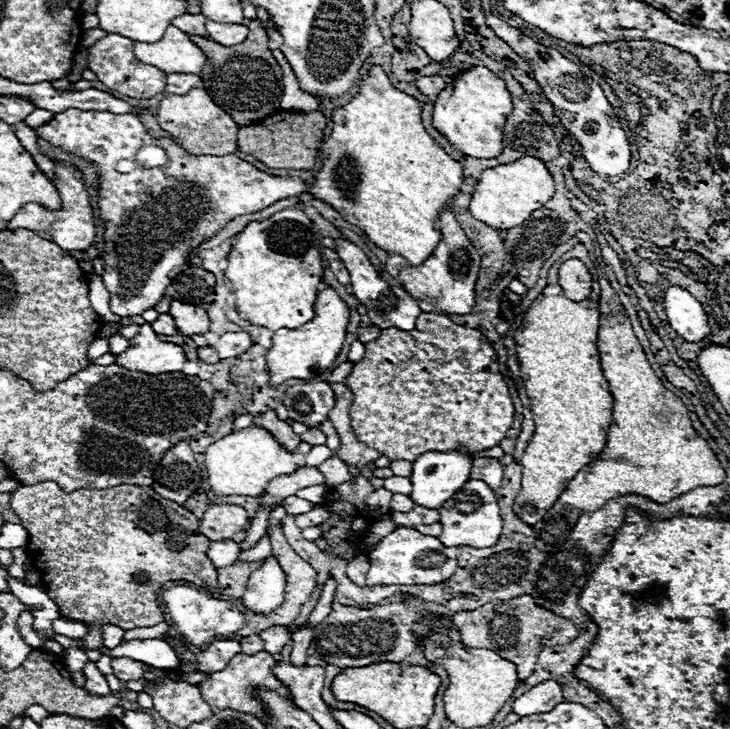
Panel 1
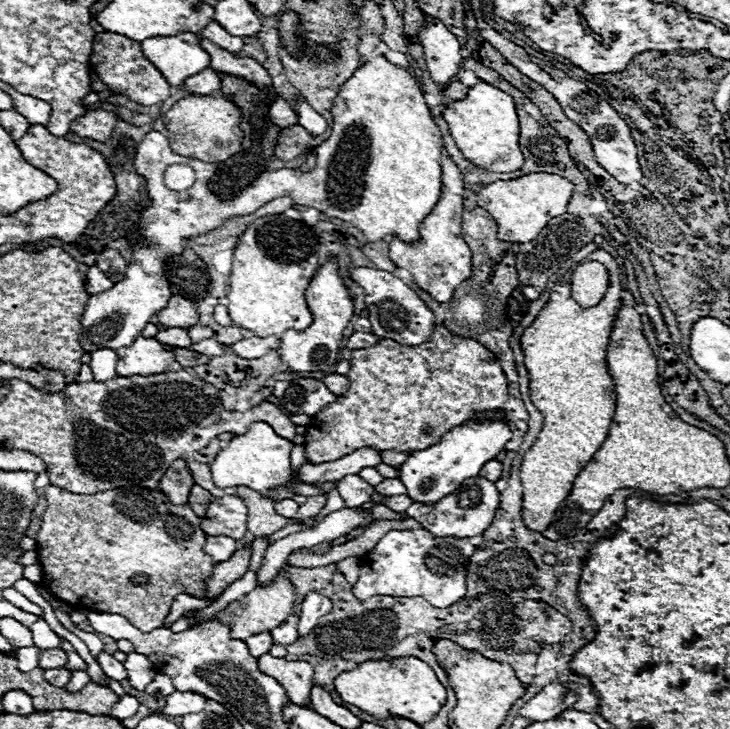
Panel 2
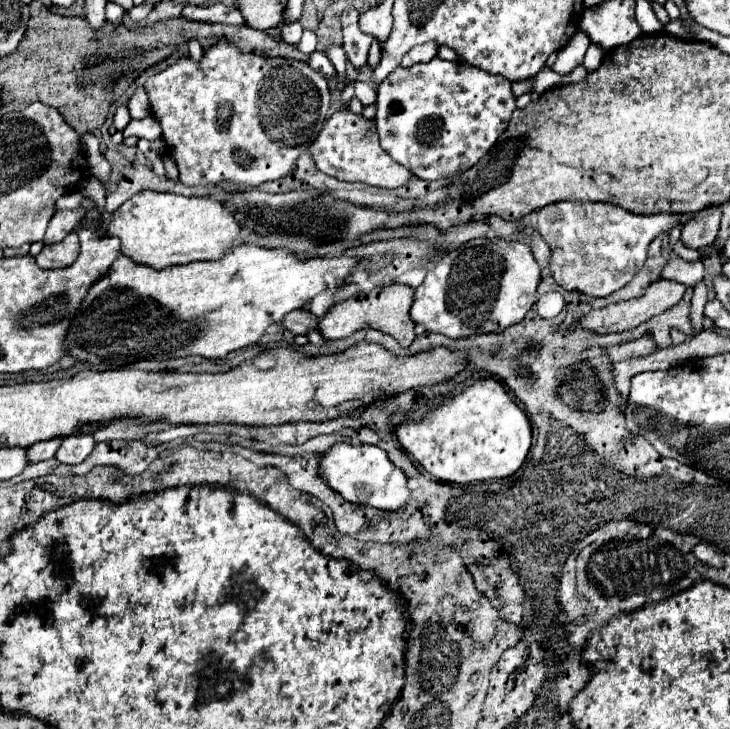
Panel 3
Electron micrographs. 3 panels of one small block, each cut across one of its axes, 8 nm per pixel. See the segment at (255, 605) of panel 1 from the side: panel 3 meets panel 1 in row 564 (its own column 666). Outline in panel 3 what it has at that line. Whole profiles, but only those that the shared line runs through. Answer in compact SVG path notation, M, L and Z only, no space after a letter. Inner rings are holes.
M674 256L664 264L660 278L674 280L674 282L680 282L686 286L694 286L698 280L704 278L704 264L702 264L702 260L688 262L688 260L682 260L680 256Z

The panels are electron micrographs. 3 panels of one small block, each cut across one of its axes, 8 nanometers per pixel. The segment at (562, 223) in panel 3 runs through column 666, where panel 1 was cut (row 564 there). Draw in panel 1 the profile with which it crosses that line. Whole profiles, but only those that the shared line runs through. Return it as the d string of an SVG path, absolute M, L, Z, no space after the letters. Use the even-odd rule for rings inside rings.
M228 540L228 542L210 542L210 548L208 548L208 558L212 560L212 564L216 568L232 566L236 562L238 554L240 554L240 548L232 540Z

